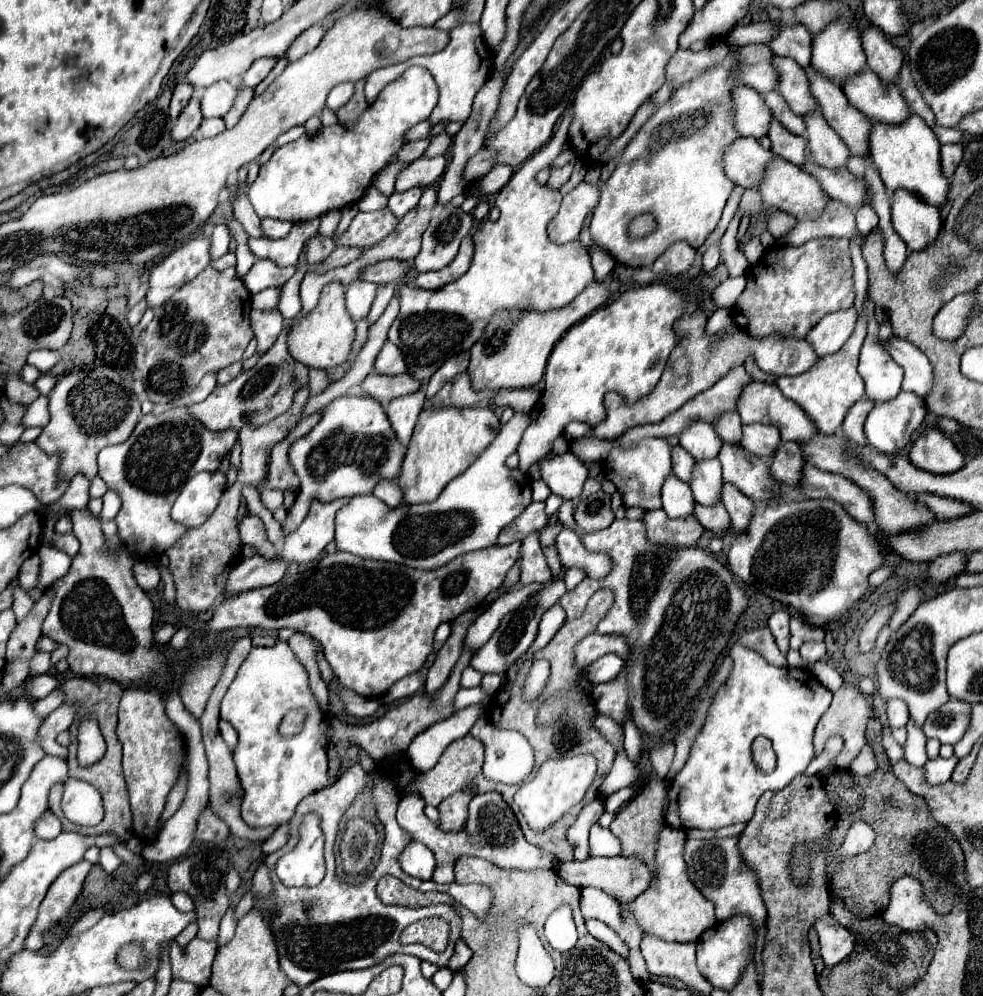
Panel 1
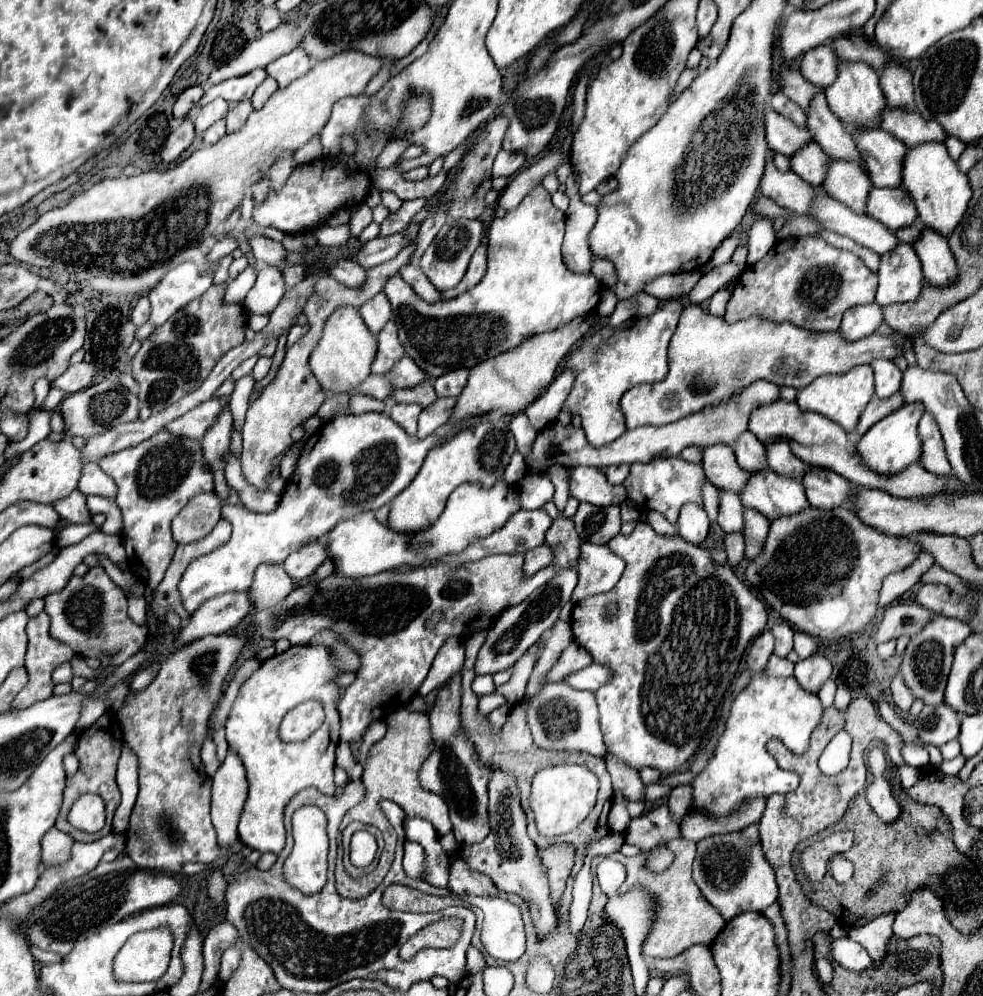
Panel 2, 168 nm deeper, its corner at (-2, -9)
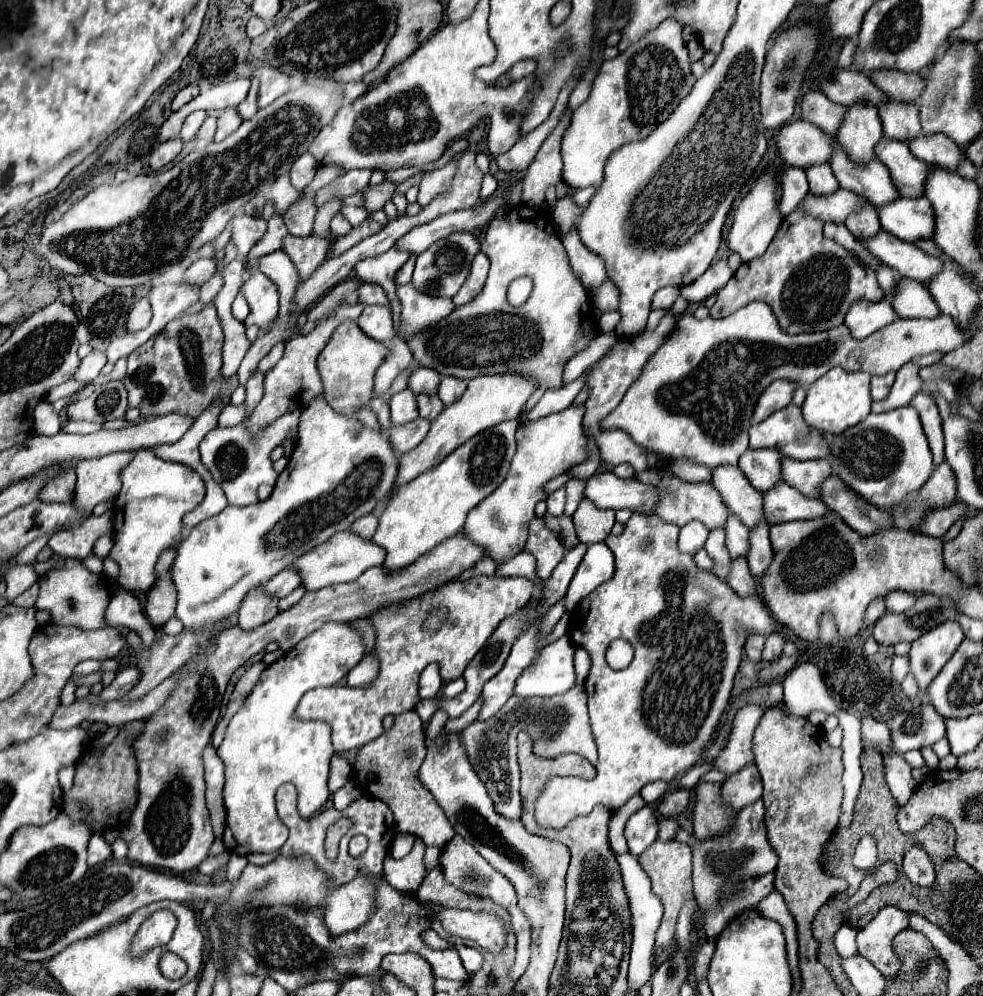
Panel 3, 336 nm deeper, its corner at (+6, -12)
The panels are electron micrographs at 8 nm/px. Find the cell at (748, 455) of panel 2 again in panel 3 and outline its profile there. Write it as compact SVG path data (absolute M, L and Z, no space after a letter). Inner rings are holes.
M748 448L738 460L738 468L746 474L756 490L766 492L780 480L780 452Z

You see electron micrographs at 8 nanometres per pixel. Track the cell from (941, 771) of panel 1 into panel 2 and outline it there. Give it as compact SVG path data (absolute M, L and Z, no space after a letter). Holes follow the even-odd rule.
M958 755L958 757L952 759L952 761L944 761L944 763L940 765L940 771L946 773L946 775L956 775L956 773L962 769L964 761L966 761L966 759L964 759L962 755Z

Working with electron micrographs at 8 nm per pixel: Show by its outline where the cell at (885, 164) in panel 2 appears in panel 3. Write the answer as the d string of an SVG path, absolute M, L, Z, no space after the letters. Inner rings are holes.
M882 136L882 140L874 148L874 154L890 170L892 182L900 196L906 198L922 196L928 166L912 156L906 142L898 142Z

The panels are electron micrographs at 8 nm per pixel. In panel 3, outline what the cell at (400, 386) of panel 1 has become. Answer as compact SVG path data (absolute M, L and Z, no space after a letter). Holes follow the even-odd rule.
M428 394L418 396L418 410L422 418L430 416L430 420L434 420L442 412L442 408L444 404L438 400L438 396L428 396Z

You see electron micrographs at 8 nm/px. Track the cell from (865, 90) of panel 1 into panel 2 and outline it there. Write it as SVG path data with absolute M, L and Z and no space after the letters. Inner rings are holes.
M886 107L882 115L884 131L892 133L900 141L906 141L908 147L916 147L922 143L944 143L946 131L936 121L926 121L916 111L902 111L902 109L890 109Z

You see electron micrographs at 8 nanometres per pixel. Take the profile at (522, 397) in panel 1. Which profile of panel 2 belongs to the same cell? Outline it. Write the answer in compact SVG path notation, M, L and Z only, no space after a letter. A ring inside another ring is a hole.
M386 413L338 415L326 421L302 447L298 469L286 481L282 499L274 513L254 513L240 509L240 503L222 507L222 519L232 523L232 537L226 545L208 555L194 559L178 585L184 609L192 615L204 601L230 593L246 591L252 585L254 571L260 563L282 565L286 557L302 545L328 535L338 521L350 519L364 511L376 511L390 503L420 471L428 451L450 431L442 425L426 439L410 437Z

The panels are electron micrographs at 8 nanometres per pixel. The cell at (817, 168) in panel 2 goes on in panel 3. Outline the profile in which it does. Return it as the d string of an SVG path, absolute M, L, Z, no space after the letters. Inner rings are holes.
M828 162L826 164L812 164L812 166L804 168L804 172L806 172L806 178L808 178L810 192L826 194L826 192L836 192L840 188Z

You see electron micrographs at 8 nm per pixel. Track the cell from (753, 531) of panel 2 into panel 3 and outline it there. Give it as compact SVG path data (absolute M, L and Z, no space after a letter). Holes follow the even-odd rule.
M764 522L756 524L756 528L750 530L750 540L748 542L750 542L750 550L746 554L746 560L748 560L752 576L758 578L770 566L770 560L772 560L768 524L764 524Z

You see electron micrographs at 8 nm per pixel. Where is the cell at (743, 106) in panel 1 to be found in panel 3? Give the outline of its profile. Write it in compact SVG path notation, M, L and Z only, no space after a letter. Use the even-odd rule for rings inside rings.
M796 120L778 130L776 146L780 158L798 168L828 162L832 152L832 138L806 120Z

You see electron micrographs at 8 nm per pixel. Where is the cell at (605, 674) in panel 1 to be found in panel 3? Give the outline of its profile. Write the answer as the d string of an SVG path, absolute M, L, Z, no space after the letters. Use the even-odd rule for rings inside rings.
M562 636L556 642L540 650L538 660L522 672L516 682L514 694L518 696L554 696L568 692L576 684L573 656L575 646L570 636Z

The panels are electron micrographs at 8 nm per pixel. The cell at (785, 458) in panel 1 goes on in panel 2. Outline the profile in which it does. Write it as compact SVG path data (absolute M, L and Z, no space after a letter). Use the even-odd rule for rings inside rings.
M822 467L804 475L804 489L810 505L818 509L834 509L854 501L854 485L842 475Z

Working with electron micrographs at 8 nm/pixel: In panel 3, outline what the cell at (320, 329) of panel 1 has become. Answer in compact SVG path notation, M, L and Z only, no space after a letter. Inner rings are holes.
M344 320L338 324L334 330L332 338L324 346L324 350L318 356L318 372L324 384L324 398L326 402L336 410L336 412L352 412L356 408L362 408L368 404L368 400L374 396L372 394L372 380L378 364L382 364L388 348L382 342L370 340L356 322Z

